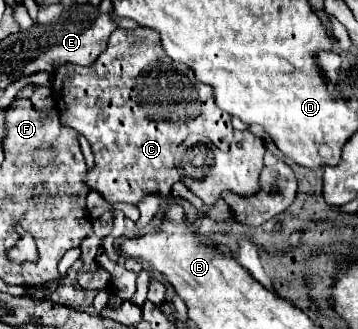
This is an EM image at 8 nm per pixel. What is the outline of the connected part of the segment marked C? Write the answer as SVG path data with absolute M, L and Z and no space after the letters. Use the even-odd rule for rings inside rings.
M143 27L115 29L107 43L107 51L103 51L99 59L95 59L95 65L79 67L79 65L67 63L53 73L53 99L61 113L61 123L83 133L87 141L91 143L91 149L95 155L95 167L87 173L85 183L91 189L97 189L113 205L115 203L137 205L147 195L169 197L173 183L181 179L173 163L173 155L177 147L185 141L187 135L205 135L221 151L227 151L233 139L234 129L231 127L231 115L227 115L215 105L211 87L199 83L195 75L191 73L191 69L189 73L181 73L177 65L159 67L161 63L171 64L172 62L159 44L157 31Z

